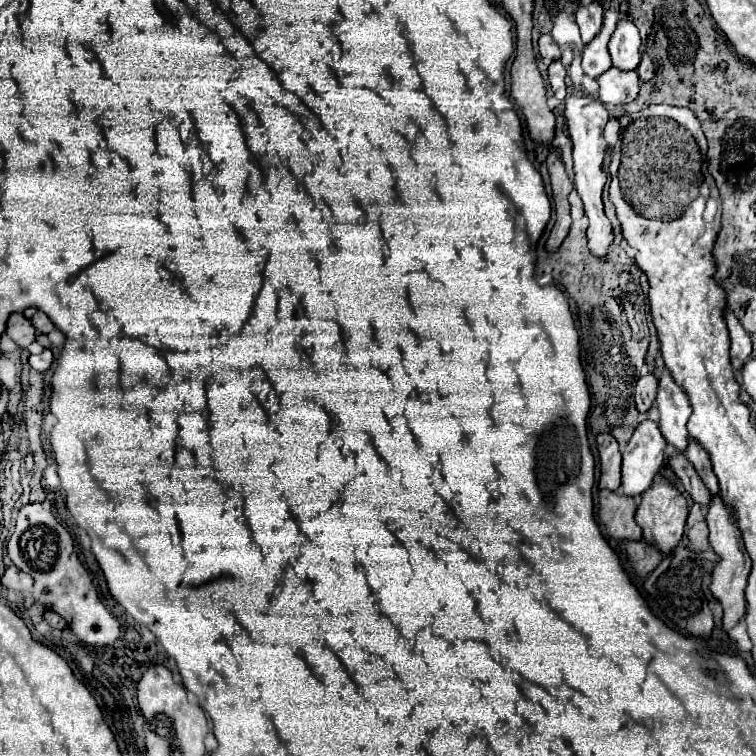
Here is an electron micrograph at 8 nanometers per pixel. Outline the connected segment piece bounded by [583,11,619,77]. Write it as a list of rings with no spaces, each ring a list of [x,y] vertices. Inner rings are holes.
[[[605,11],[603,27],[601,27],[599,35],[595,35],[595,39],[591,39],[591,43],[587,43],[583,47],[583,71],[589,77],[599,77],[603,71],[607,71],[611,67],[607,43],[609,43],[611,33],[617,27],[617,21],[619,21],[619,17],[615,11]]]

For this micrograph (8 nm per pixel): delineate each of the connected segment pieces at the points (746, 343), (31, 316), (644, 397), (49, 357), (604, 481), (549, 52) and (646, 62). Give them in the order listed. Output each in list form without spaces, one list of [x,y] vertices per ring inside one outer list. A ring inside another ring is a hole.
[[[725,311],[725,319],[729,323],[729,335],[731,335],[731,363],[735,367],[735,371],[739,373],[743,369],[743,365],[751,359],[753,353],[753,343],[749,333],[741,327],[739,319],[729,311]]]
[[[35,307],[25,309],[23,315],[27,315],[27,319],[37,327],[39,333],[51,333],[51,331],[55,329],[55,325],[51,323],[51,319],[49,319],[43,311],[39,311],[39,309],[35,309]]]
[[[647,373],[647,375],[643,375],[637,381],[637,387],[635,387],[635,405],[637,405],[637,409],[641,413],[647,413],[649,407],[653,405],[655,391],[657,391],[657,377],[653,373]]]
[[[43,349],[43,353],[39,353],[39,355],[29,355],[29,365],[41,373],[49,369],[51,361],[53,361],[53,353],[49,349]]]
[[[599,433],[597,435],[597,449],[601,457],[601,477],[599,477],[599,489],[611,489],[615,491],[621,485],[621,453],[619,445],[615,443],[615,437],[611,433]]]
[[[541,35],[539,37],[539,53],[541,57],[547,57],[547,59],[559,59],[561,57],[561,49],[559,45],[553,41],[551,35]]]
[[[643,53],[643,57],[641,57],[641,63],[639,63],[637,71],[639,71],[639,77],[641,77],[641,81],[649,81],[649,79],[653,77],[653,61],[651,61],[651,57],[649,57],[647,53]]]

